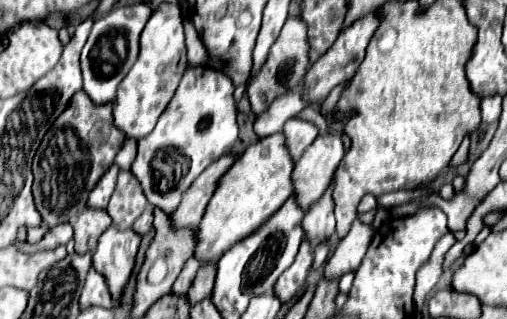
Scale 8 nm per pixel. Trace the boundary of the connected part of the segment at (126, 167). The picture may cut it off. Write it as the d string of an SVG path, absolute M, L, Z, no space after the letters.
M126 139L124 145L122 145L122 149L116 155L116 165L122 171L130 171L132 159L136 159L136 139Z

